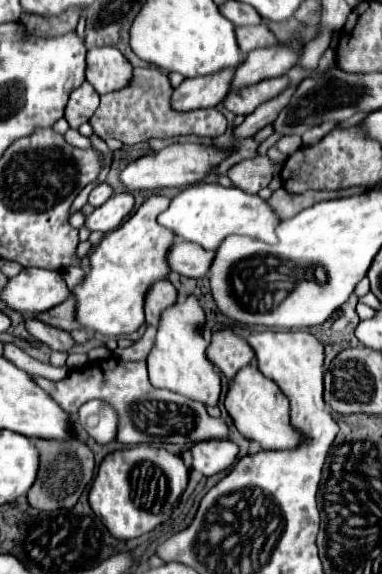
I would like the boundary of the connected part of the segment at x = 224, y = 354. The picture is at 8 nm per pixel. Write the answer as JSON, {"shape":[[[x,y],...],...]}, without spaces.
{"shape":[[[232,330],[214,332],[212,342],[206,348],[206,356],[226,378],[234,378],[240,368],[254,360],[254,352],[250,344],[246,344],[246,338]]]}

